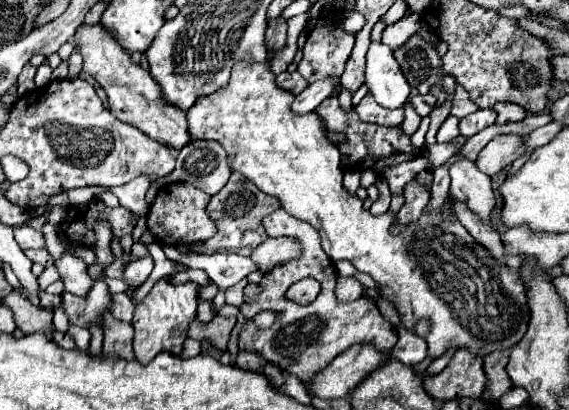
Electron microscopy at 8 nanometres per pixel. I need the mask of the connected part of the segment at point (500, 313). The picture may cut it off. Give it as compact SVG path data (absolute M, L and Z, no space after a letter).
M266 61L266 63L236 63L236 67L234 67L234 71L232 71L232 77L230 77L230 83L228 83L228 87L224 87L224 91L216 91L216 93L212 93L212 95L208 95L208 97L204 97L204 99L198 99L196 105L190 107L190 111L188 111L188 125L190 125L190 131L192 131L192 137L194 137L194 139L212 139L212 141L218 141L218 143L226 149L226 153L230 155L230 167L232 167L234 171L242 173L246 179L250 179L262 193L276 197L276 199L280 201L280 207L282 207L286 213L290 213L292 217L296 217L296 219L300 219L300 221L310 223L310 225L320 233L322 249L326 251L326 255L328 255L332 261L346 259L346 261L350 261L360 273L370 275L370 277L378 283L382 297L388 299L388 301L396 307L398 315L402 317L402 325L404 325L408 331L414 331L414 325L416 325L418 321L422 321L422 319L430 321L430 331L428 331L428 335L424 337L424 339L428 341L428 357L430 357L430 359L442 357L450 347L454 347L454 349L464 349L464 347L466 347L466 349L470 349L470 351L472 351L474 355L478 355L478 357L486 357L486 355L490 355L492 351L504 349L504 345L506 345L506 349L514 347L514 345L524 337L524 333L528 331L528 321L530 321L530 307L528 307L528 297L526 297L526 291L528 291L528 289L526 289L526 285L524 285L520 273L512 273L506 265L500 265L500 263L486 251L486 247L482 247L458 221L442 219L444 203L450 199L450 193L448 193L448 189L450 189L448 167L450 167L452 161L456 161L460 155L454 155L444 167L434 169L432 195L430 195L428 205L426 205L424 211L422 211L422 217L420 217L416 223L410 223L408 227L404 227L400 235L392 235L392 233L390 233L390 227L394 225L396 215L390 213L390 211L386 211L386 213L382 213L380 217L374 217L368 209L364 209L362 199L358 199L356 195L350 195L350 193L344 189L344 185L342 185L342 175L344 175L344 171L340 169L340 157L342 157L342 155L340 155L338 147L336 147L332 141L328 141L328 139L324 137L324 131L322 131L324 123L322 123L322 119L320 119L316 113L312 113L312 115L292 115L292 111L290 111L292 99L294 99L292 93L288 93L288 91L276 87L276 83L274 83L274 73L270 71L270 63L268 63L268 61Z

